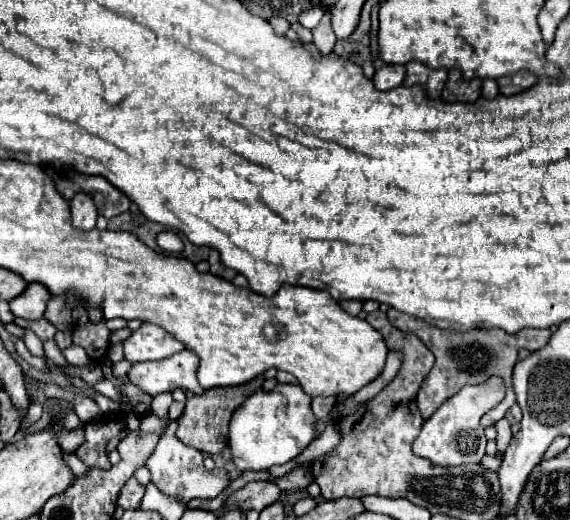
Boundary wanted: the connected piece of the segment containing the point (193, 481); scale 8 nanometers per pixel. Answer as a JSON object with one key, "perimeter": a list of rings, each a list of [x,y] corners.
{"perimeter":[[[167,426],[165,434],[161,436],[157,448],[145,462],[145,468],[151,472],[151,482],[167,496],[177,498],[181,502],[189,502],[193,498],[215,498],[221,490],[225,490],[229,482],[229,474],[225,470],[205,470],[203,468],[203,454],[195,448],[181,444],[175,436],[175,426]]]}

